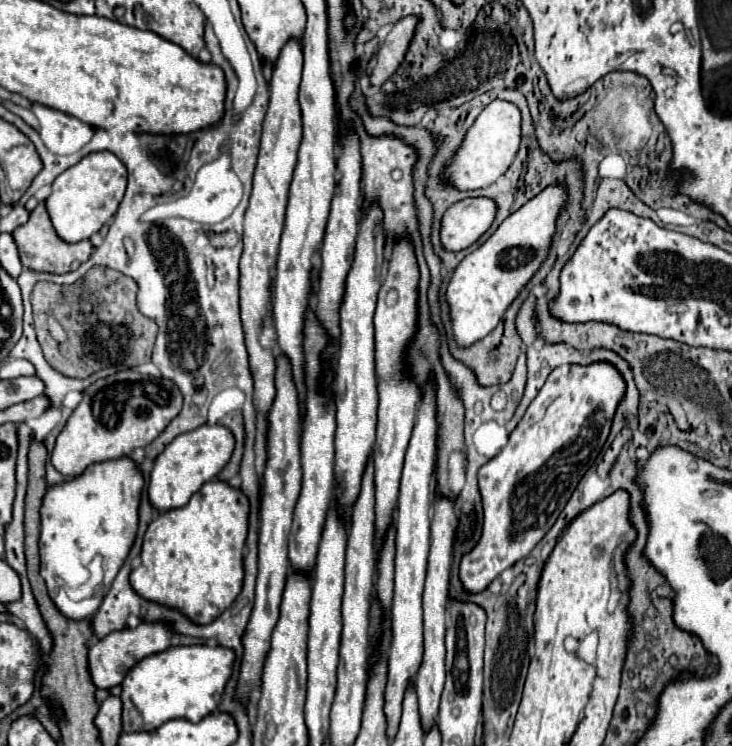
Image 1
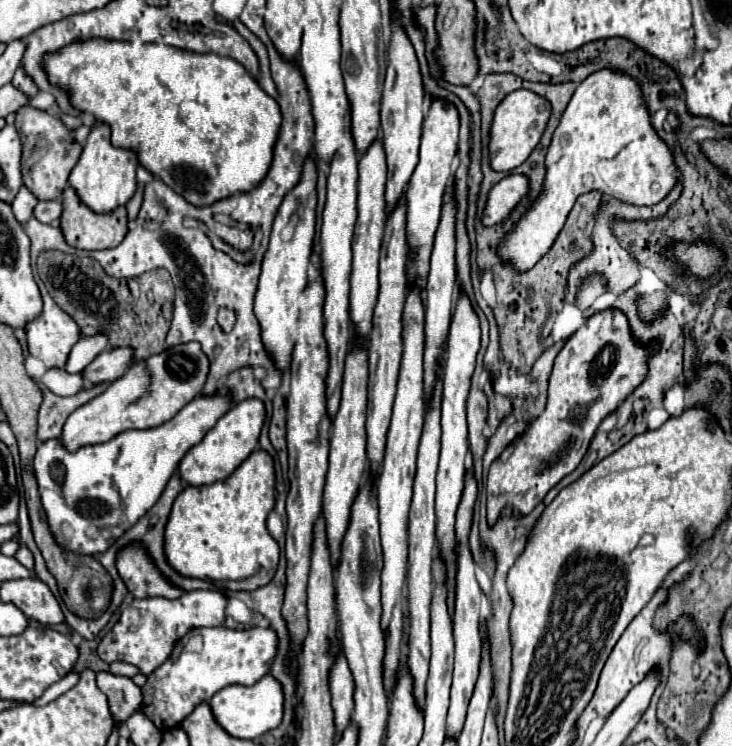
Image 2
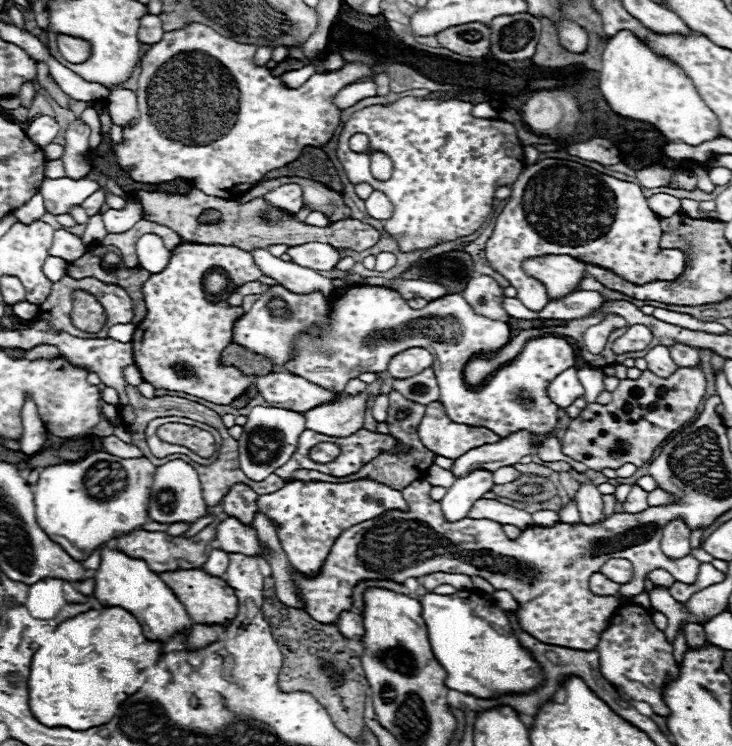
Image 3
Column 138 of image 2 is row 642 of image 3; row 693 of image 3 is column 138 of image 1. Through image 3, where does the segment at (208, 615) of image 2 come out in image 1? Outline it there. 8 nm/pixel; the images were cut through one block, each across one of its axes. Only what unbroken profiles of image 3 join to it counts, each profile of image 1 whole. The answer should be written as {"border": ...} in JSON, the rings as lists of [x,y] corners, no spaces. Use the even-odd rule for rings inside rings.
{"border":[[[144,620],[140,622],[140,626],[136,628],[124,628],[118,632],[110,632],[106,638],[98,640],[90,652],[88,652],[88,662],[90,662],[90,674],[92,680],[98,688],[112,688],[122,684],[126,672],[130,672],[130,668],[134,668],[134,664],[138,664],[142,658],[162,652],[170,646],[170,640],[174,636],[174,628],[170,628],[170,624],[146,624]]]}

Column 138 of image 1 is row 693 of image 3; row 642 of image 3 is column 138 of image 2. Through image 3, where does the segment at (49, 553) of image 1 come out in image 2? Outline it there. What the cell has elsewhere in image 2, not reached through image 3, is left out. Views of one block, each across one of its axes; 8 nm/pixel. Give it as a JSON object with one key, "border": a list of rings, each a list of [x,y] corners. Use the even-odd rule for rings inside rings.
{"border":[[[228,394],[196,396],[162,426],[148,430],[126,430],[108,442],[82,446],[72,454],[60,444],[60,440],[46,440],[38,444],[38,454],[34,456],[34,476],[38,480],[42,508],[52,536],[58,540],[60,524],[68,522],[74,528],[74,540],[64,548],[90,556],[98,554],[98,542],[84,536],[90,526],[100,528],[106,542],[118,540],[156,504],[182,456],[204,438],[204,434],[222,414],[226,414],[230,406],[232,402]],[[114,496],[122,502],[120,512],[114,512]]]}

